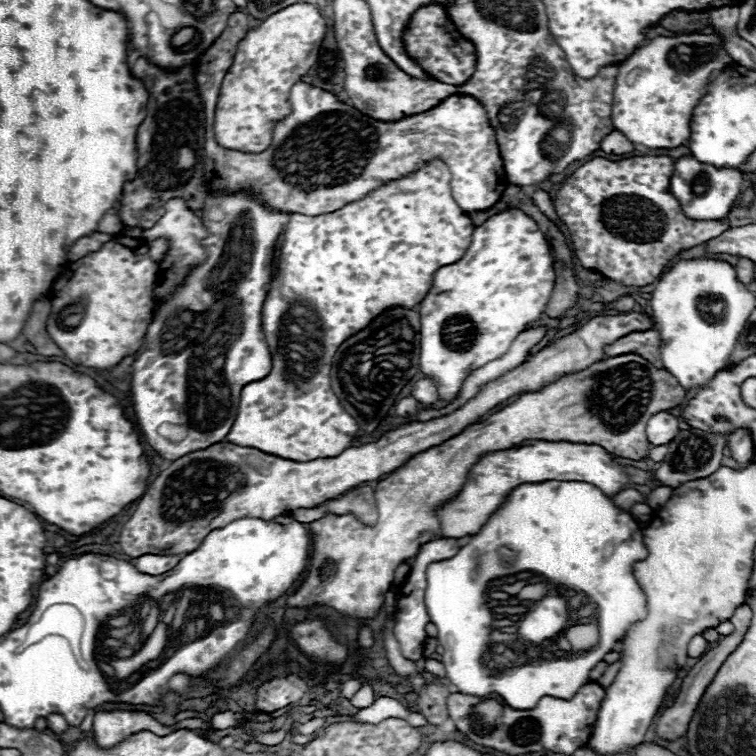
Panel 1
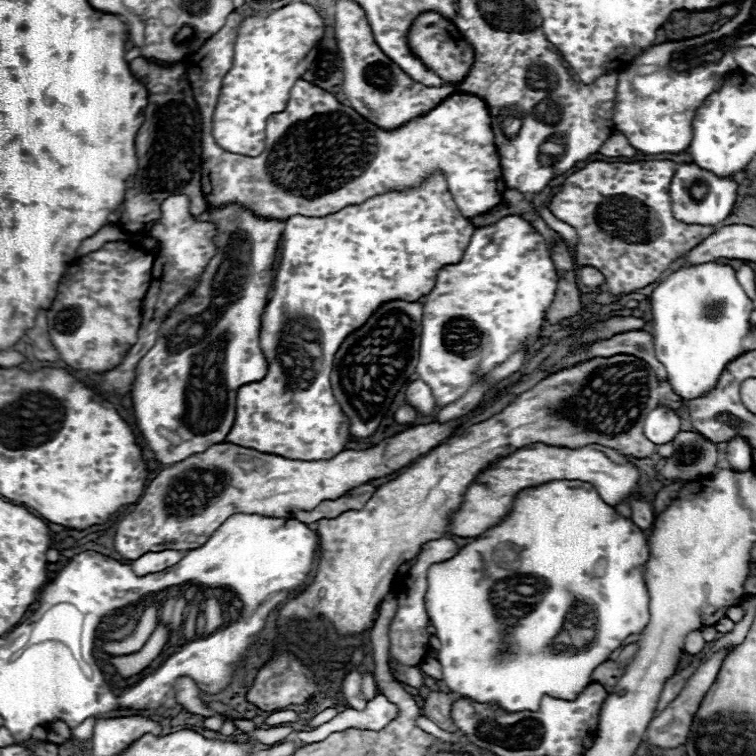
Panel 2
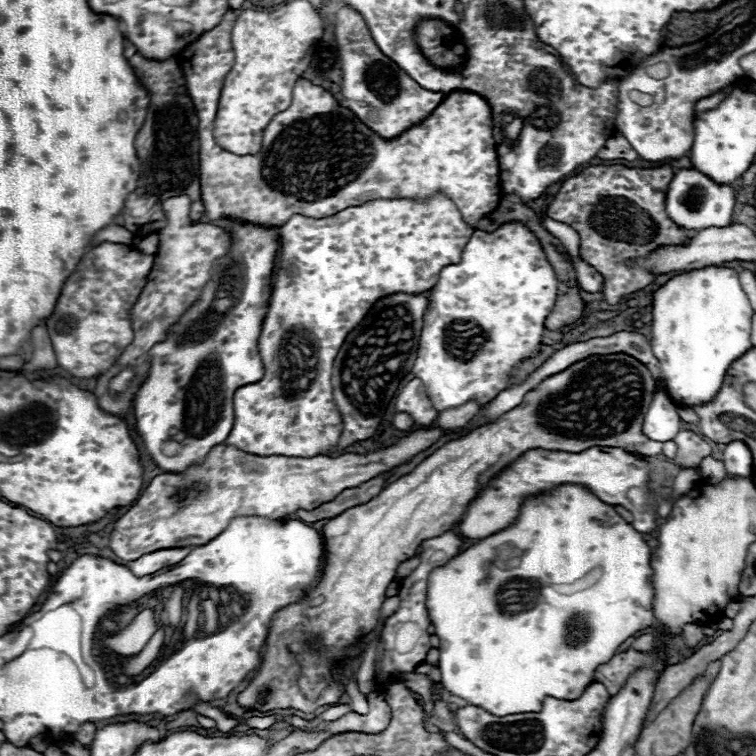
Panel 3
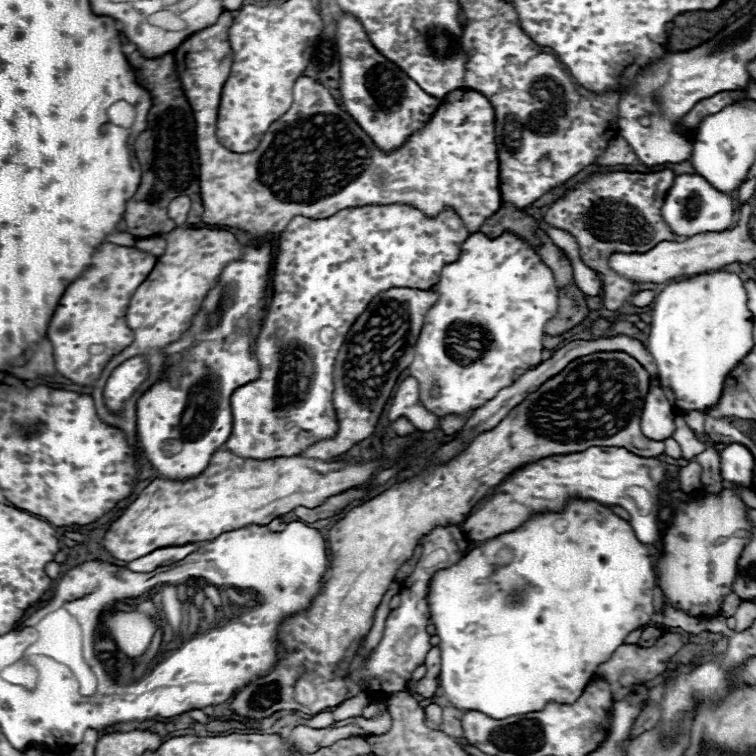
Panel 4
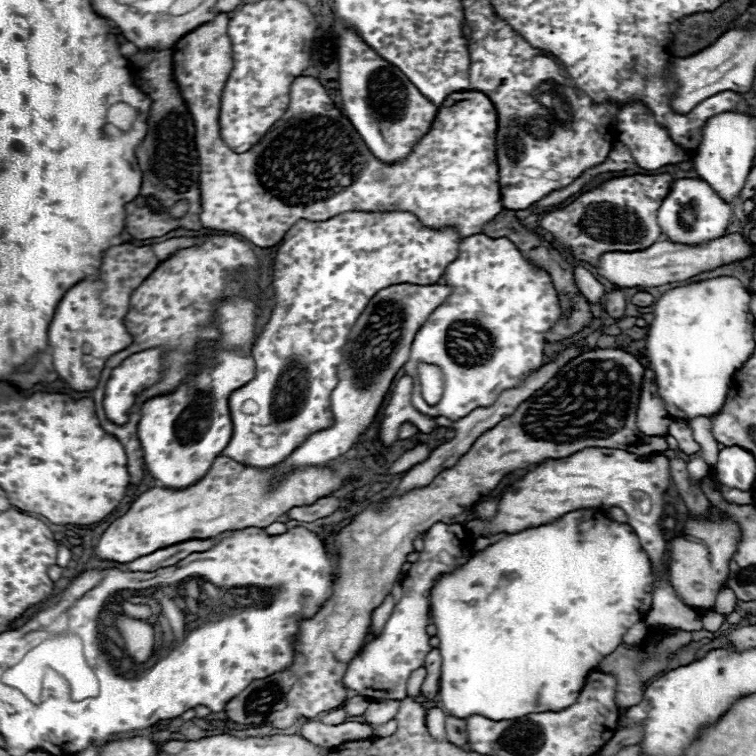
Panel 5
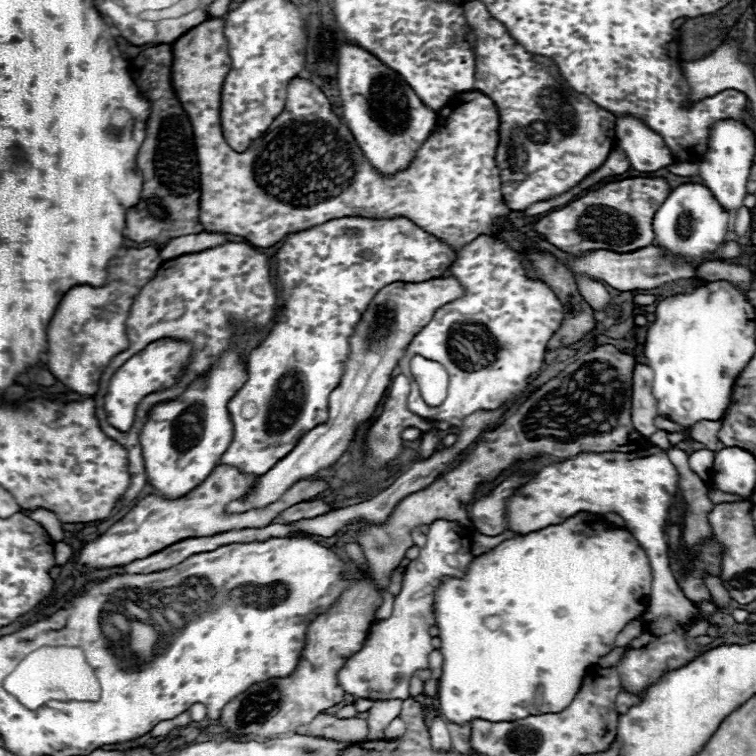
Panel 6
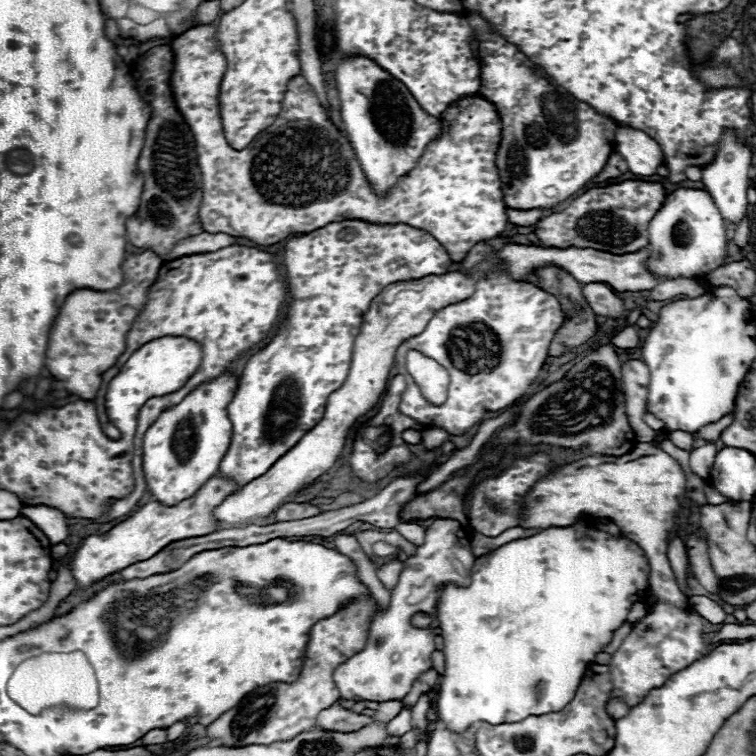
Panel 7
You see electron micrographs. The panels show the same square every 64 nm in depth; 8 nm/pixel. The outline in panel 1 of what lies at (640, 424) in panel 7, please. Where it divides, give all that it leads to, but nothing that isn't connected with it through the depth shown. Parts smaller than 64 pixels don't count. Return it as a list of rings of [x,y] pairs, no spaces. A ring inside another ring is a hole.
[[[658,412],[658,414],[650,416],[650,420],[646,424],[648,442],[654,446],[668,444],[670,440],[674,440],[676,432],[678,432],[678,418],[668,412]]]

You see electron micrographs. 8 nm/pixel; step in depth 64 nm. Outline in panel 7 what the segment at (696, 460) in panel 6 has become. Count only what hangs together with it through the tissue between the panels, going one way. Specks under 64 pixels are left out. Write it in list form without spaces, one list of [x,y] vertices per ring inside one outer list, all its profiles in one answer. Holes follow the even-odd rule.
[[[712,442],[712,444],[706,444],[706,446],[700,446],[696,448],[692,454],[690,454],[690,470],[700,476],[700,478],[708,478],[710,476],[710,468],[714,464],[714,458],[718,454],[718,446]]]

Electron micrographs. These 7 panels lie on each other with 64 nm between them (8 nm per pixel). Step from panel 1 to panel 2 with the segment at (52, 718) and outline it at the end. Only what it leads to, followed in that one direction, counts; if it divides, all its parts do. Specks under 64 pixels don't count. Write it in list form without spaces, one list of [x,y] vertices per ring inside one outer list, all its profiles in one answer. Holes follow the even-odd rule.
[[[61,720],[54,721],[48,725],[48,741],[61,745],[72,737],[70,728]]]

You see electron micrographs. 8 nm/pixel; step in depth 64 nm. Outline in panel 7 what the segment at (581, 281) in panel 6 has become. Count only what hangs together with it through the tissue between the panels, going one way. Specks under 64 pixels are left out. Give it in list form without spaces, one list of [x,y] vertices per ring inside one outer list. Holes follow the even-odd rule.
[[[584,284],[582,294],[596,316],[618,320],[624,312],[624,302],[606,284]]]

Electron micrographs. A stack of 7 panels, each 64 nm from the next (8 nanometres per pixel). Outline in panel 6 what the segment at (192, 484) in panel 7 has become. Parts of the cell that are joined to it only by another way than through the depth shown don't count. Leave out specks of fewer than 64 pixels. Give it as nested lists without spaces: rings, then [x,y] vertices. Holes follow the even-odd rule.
[[[232,356],[222,358],[216,368],[192,382],[180,398],[158,404],[150,412],[140,432],[140,446],[146,478],[160,496],[170,500],[186,496],[218,466],[222,454],[232,442],[232,420],[226,406],[242,388],[246,376],[244,362]]]

